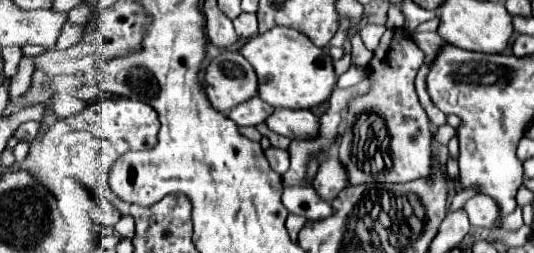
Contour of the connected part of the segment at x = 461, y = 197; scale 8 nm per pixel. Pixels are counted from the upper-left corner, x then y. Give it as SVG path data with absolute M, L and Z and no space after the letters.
M460 189L458 193L456 193L456 197L454 197L454 201L452 201L452 205L450 205L450 211L456 211L456 209L460 209L468 199L472 199L474 195L478 195L480 193L480 189Z

